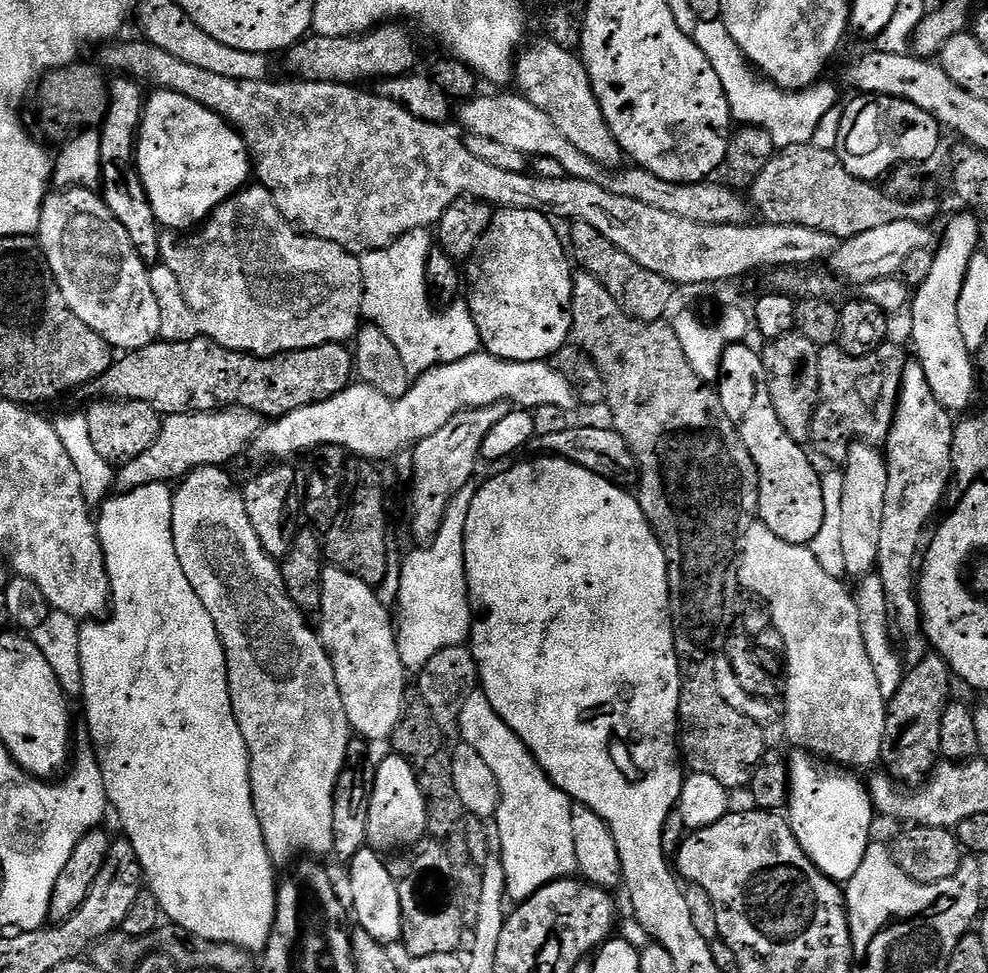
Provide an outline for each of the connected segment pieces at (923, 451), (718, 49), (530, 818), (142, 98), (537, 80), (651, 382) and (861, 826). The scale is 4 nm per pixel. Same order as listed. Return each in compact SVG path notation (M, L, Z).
M909 359L904 365L900 402L896 406L896 417L886 441L888 485L886 506L882 506L882 531L874 569L875 575L882 580L891 627L897 637L919 637L922 632L916 565L922 548L920 535L923 534L928 519L935 514L936 507L952 480L953 427L953 413L934 398L919 360Z
M696 20L694 26L696 29L691 29L691 38L698 50L706 54L710 66L714 66L714 74L718 74L718 82L722 82L726 102L737 125L766 129L770 138L774 138L777 149L812 143L815 130L821 125L822 118L841 103L840 92L834 85L817 82L809 88L799 90L779 88L771 80L757 75L742 54L738 42L734 42L730 30L726 30L723 20Z
M482 690L471 692L466 698L458 721L459 728L459 739L465 744L474 746L474 750L482 754L486 766L494 770L494 778L498 778L500 805L494 817L494 825L496 824L496 832L500 835L498 855L506 874L508 900L512 902L525 900L538 890L542 890L542 886L571 877L577 871L571 826L573 801L569 800L568 795L544 773L540 763L533 758L532 751L525 746L522 738L518 738L518 734L514 734L514 730L510 730L510 726L506 726L506 722L500 717L498 710L490 706L490 698L486 698Z
M123 74L117 75L115 79L108 85L108 112L104 115L104 123L98 129L102 142L102 166L98 188L110 214L114 214L114 218L118 218L122 226L126 226L126 234L130 234L130 242L134 242L134 250L138 250L145 264L152 266L160 260L162 229L157 224L156 215L148 201L140 177L140 167L136 165L136 146L146 103L145 85Z
M551 42L543 43L537 48L525 47L514 61L514 84L516 80L519 95L526 96L534 106L538 106L538 110L543 110L554 126L562 130L562 135L586 154L586 158L598 162L605 169L619 169L626 157L602 114L584 61L575 51Z
M580 270L572 277L572 335L571 339L587 354L598 366L598 370L604 379L604 394L606 397L606 408L612 411L611 427L616 429L622 438L626 438L626 446L636 459L638 469L638 499L662 550L666 554L666 570L668 571L668 597L670 598L670 610L672 611L672 629L676 635L676 653L678 654L678 666L680 667L680 701L678 702L678 748L682 753L682 760L693 773L710 775L729 790L735 790L743 786L751 785L752 775L760 759L764 757L766 745L764 745L765 729L746 718L743 714L738 714L737 710L729 705L722 698L721 691L718 690L718 681L715 678L715 660L724 651L724 643L728 641L728 634L734 627L734 613L738 608L738 589L740 588L740 569L738 567L738 557L740 555L740 543L744 540L746 530L757 523L760 511L760 475L754 466L754 458L750 458L750 450L742 442L734 422L722 410L722 398L715 387L712 388L696 373L696 368L691 364L690 354L682 348L678 335L675 334L673 325L668 322L649 322L646 320L636 320L633 316L624 311L624 307L615 300L602 286L598 278L594 278L588 272Z
M803 750L793 751L788 756L788 769L790 795L786 816L802 850L831 880L846 882L854 878L854 870L862 866L862 858L873 839L874 809L865 781L856 777L859 775Z

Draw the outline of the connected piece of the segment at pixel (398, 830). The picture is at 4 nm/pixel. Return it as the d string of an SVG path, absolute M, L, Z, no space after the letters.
M388 754L372 772L367 812L367 845L379 852L410 846L425 837L427 827L428 809L418 786L416 772L408 760Z

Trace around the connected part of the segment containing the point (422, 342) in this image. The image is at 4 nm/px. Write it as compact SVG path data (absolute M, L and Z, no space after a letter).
M419 228L407 232L382 250L360 256L364 279L363 315L394 342L409 374L429 372L439 364L458 362L481 347L475 324L467 319L448 321L444 314L434 311L426 284L427 256L433 247L433 233L427 228Z

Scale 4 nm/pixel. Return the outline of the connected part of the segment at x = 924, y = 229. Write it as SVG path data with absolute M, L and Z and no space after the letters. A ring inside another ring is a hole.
M913 220L890 222L890 226L877 226L874 230L866 230L866 234L858 234L839 245L830 259L831 271L841 281L853 280L857 286L863 286L878 279L895 277L900 271L902 262L906 262L906 257L914 254L914 250L933 247L932 230L929 225L919 224Z

